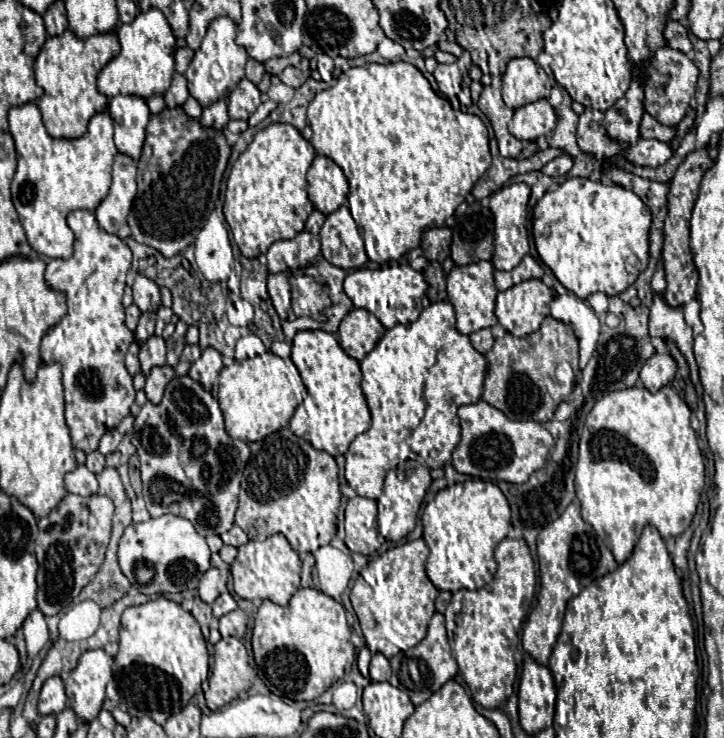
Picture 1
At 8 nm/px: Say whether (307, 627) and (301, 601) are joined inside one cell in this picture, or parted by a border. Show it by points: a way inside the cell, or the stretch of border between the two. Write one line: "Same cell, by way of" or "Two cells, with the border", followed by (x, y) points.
Same cell, by way of (294, 619)

